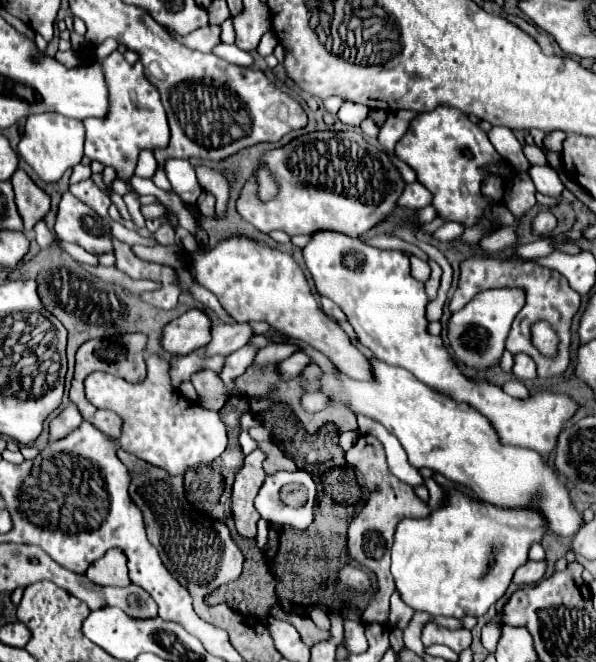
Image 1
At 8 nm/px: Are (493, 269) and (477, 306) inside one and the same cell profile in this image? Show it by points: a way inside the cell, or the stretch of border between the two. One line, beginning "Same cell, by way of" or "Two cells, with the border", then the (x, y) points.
Two cells, with the border (453, 312), (462, 309), (472, 297), (476, 296), (476, 293), (486, 289), (519, 287), (524, 289), (526, 295)

